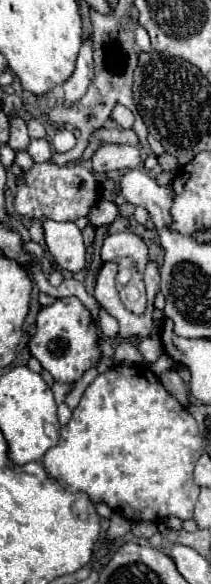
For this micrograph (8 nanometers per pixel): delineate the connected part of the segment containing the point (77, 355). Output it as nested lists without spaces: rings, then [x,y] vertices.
[[[57,298],[49,306],[41,306],[37,314],[37,332],[29,340],[29,352],[59,384],[75,384],[101,358],[97,326],[89,310],[77,298]]]

